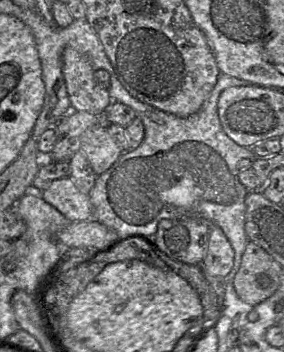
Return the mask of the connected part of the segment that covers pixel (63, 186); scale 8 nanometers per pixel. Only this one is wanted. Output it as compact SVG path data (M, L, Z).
M70 177L52 181L41 197L70 222L92 218L90 196L80 192Z

